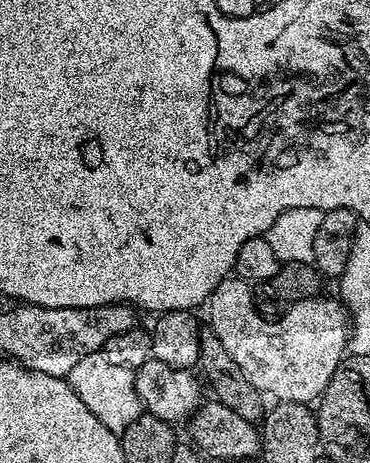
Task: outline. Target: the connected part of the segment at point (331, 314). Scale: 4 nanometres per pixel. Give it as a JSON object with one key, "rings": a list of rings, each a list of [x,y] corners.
{"rings":[[[228,279],[209,298],[209,328],[221,339],[225,351],[233,355],[233,363],[241,367],[245,379],[260,393],[275,397],[271,399],[276,402],[311,405],[329,387],[329,379],[333,379],[333,371],[343,362],[351,339],[351,318],[346,304],[334,296],[323,296],[298,301],[280,316],[283,317],[280,321],[259,325],[261,313],[253,307],[252,286],[242,279]]]}

